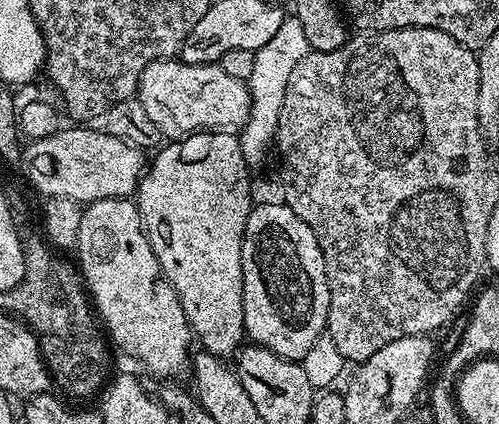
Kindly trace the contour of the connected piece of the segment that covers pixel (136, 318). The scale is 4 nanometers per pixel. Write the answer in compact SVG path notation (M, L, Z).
M131 197L103 198L87 203L83 212L82 228L78 228L78 244L74 254L75 257L80 257L79 273L111 345L115 349L117 346L118 349L125 350L130 357L137 358L150 373L168 378L164 380L179 379L176 377L183 370L185 373L189 369L194 335L188 327L186 312L182 312L182 304L174 288L164 277L158 256L154 256L154 248L150 248L150 240L144 234L144 225L135 201Z

